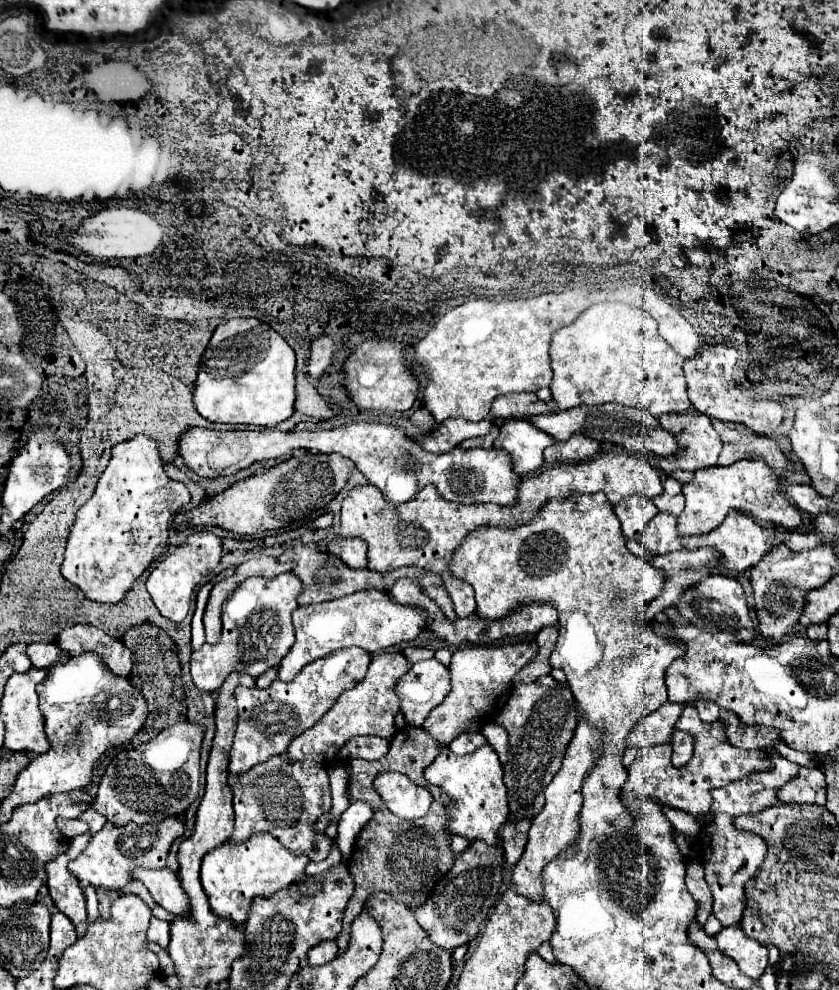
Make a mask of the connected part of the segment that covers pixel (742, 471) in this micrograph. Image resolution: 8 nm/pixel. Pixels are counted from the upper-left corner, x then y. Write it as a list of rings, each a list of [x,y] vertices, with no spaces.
[[[738,460],[730,466],[696,472],[694,480],[682,486],[682,494],[686,496],[686,508],[678,516],[678,532],[682,536],[714,530],[724,522],[730,510],[740,510],[754,520],[774,522],[788,530],[802,526],[802,512],[788,500],[780,484],[780,476],[768,468],[764,460]]]

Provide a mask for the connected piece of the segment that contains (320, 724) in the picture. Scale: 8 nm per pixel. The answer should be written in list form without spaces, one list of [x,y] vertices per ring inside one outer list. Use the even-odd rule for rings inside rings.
[[[386,652],[372,658],[370,668],[366,676],[352,688],[346,690],[336,704],[304,734],[294,738],[286,750],[288,758],[294,760],[320,760],[330,762],[336,758],[338,750],[354,736],[380,736],[380,738],[392,738],[396,732],[394,716],[400,712],[400,700],[394,692],[396,680],[406,674],[412,668],[412,664],[406,660],[402,652]]]

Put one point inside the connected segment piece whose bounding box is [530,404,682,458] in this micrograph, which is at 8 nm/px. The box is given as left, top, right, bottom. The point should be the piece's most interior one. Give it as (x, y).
(636, 430)

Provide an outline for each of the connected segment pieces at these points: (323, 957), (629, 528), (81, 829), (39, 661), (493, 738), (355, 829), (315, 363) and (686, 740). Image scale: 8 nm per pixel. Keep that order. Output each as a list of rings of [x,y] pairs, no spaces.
[[[328,942],[328,944],[322,944],[322,946],[312,948],[312,952],[308,952],[308,958],[310,958],[308,962],[310,962],[312,966],[320,966],[320,964],[330,962],[336,954],[338,954],[336,942]]]
[[[628,496],[622,498],[616,506],[616,515],[621,523],[621,530],[626,539],[640,540],[644,536],[644,528],[648,526],[648,522],[658,514],[658,508],[654,506],[654,502],[646,496]]]
[[[56,818],[56,826],[58,830],[66,836],[66,838],[74,838],[78,834],[84,834],[88,832],[88,824],[82,822],[82,820],[66,820],[66,818]]]
[[[36,642],[36,644],[28,644],[28,658],[34,668],[46,670],[52,664],[60,664],[60,662],[68,660],[70,654],[64,652],[60,646],[56,646],[54,642],[50,642],[50,644]]]
[[[490,720],[486,722],[482,728],[480,728],[482,736],[488,740],[488,744],[498,752],[500,756],[500,762],[504,764],[506,762],[506,750],[508,750],[508,738],[506,738],[506,730],[496,724],[496,720]]]
[[[352,802],[348,806],[348,810],[342,814],[342,818],[338,822],[336,844],[344,856],[344,862],[352,856],[354,840],[360,834],[360,830],[364,828],[364,824],[368,824],[370,818],[372,818],[372,808],[368,802]]]
[[[320,336],[310,344],[310,358],[308,358],[308,374],[312,378],[320,378],[322,372],[332,364],[334,342],[328,336]]]
[[[676,730],[672,738],[672,764],[684,766],[692,758],[692,736]]]

